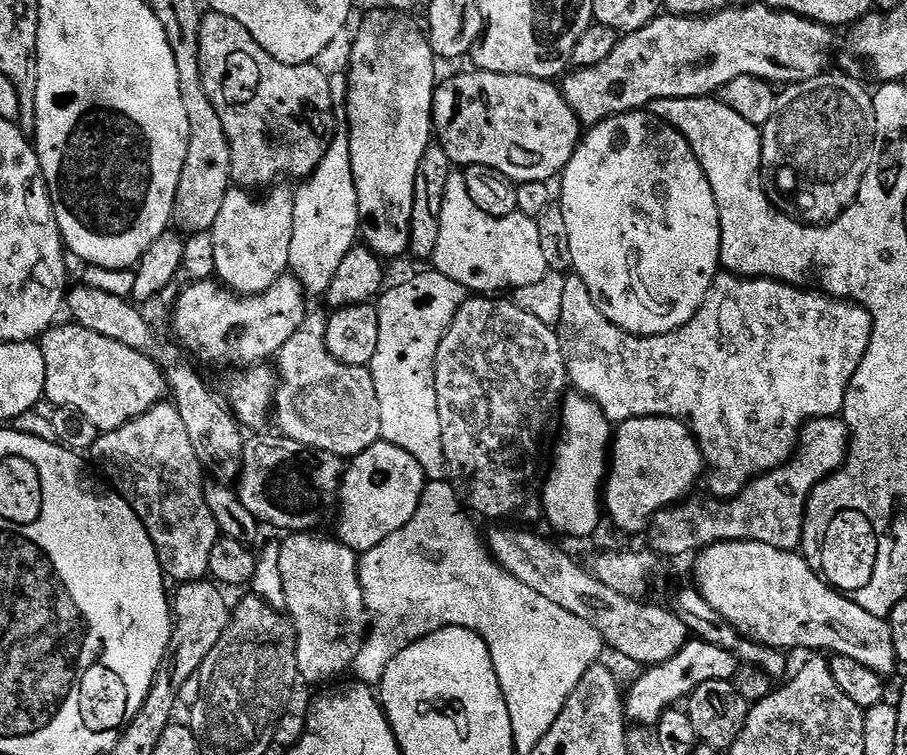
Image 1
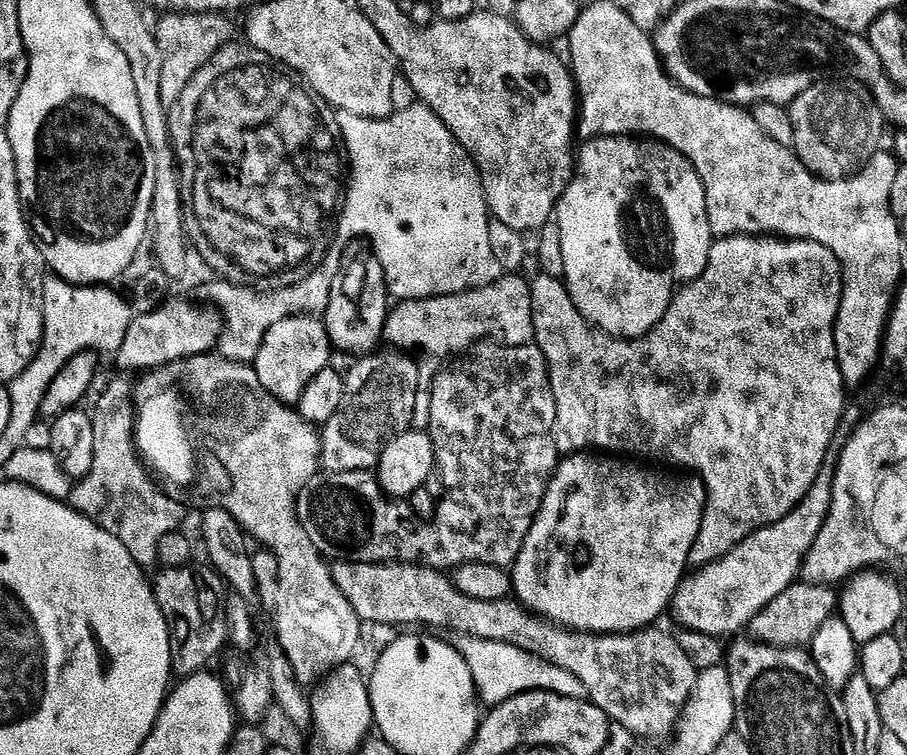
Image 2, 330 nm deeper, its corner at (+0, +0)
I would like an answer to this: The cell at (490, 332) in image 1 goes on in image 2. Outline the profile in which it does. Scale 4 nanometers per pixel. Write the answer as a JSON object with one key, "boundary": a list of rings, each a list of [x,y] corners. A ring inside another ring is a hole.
{"boundary":[[[477,342],[471,348],[461,351],[452,362],[453,364],[449,368],[444,368],[437,374],[436,381],[432,384],[432,397],[428,400],[428,420],[432,423],[430,435],[436,451],[436,468],[438,472],[441,472],[440,478],[434,476],[429,479],[428,488],[434,492],[443,490],[442,499],[436,504],[434,522],[421,522],[413,510],[405,506],[407,504],[405,501],[385,496],[380,489],[380,483],[376,481],[376,477],[371,471],[346,472],[337,470],[337,472],[330,473],[329,476],[317,474],[300,489],[294,515],[300,519],[302,530],[305,531],[305,538],[313,543],[322,557],[332,562],[347,561],[350,564],[420,563],[423,567],[443,572],[454,570],[462,564],[515,565],[516,556],[520,553],[521,548],[525,547],[528,531],[532,528],[536,513],[540,511],[540,504],[544,500],[544,491],[548,489],[548,482],[552,479],[552,474],[558,463],[558,453],[554,443],[556,400],[552,397],[552,389],[548,387],[548,363],[544,361],[544,356],[535,346],[528,344],[510,346],[499,342]]]}

